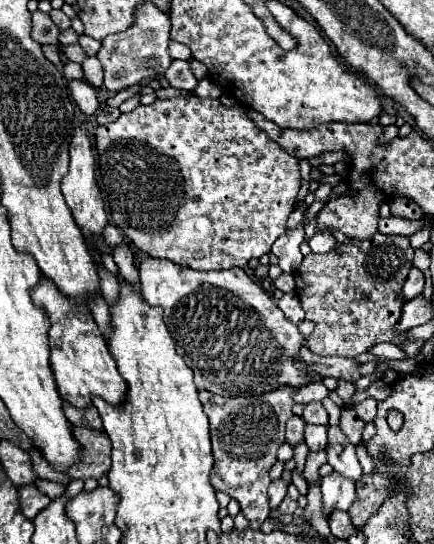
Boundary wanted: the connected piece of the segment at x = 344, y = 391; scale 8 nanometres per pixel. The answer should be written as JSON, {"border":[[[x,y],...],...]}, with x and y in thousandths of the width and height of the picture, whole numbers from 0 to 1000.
{"border":[[[779,699],[779,713],[774,713],[774,724],[788,732],[788,735],[797,735],[797,743],[802,746],[811,746],[806,743],[806,732],[811,732],[811,724],[820,721],[820,713],[816,713],[816,706],[811,702],[797,702],[797,699]]]}

